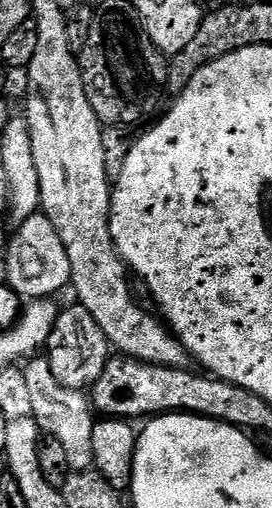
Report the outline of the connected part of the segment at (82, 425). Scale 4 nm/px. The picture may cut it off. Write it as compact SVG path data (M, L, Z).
M34 356L25 363L24 373L28 380L28 388L32 392L32 412L38 421L39 431L47 438L60 440L68 456L68 464L71 471L89 470L94 465L92 456L92 428L96 421L95 411L92 409L92 403L85 393L81 390L64 388L60 380L56 380L56 375L52 373L52 364L44 356Z

